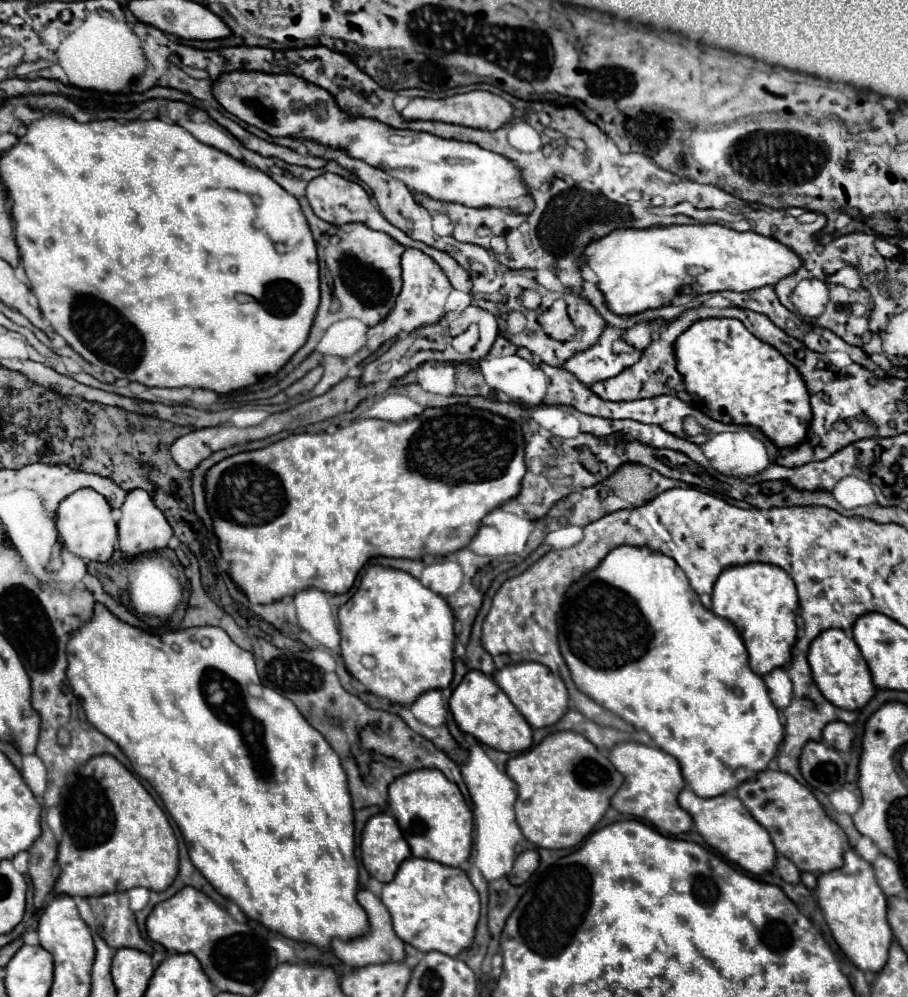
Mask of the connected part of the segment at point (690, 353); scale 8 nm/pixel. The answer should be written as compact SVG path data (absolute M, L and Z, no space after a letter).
M708 318L694 322L674 344L678 372L684 376L686 392L692 396L692 404L706 412L712 420L724 424L754 426L764 436L778 444L778 448L798 448L806 440L810 428L810 396L800 372L770 344L752 336L740 320L732 318Z

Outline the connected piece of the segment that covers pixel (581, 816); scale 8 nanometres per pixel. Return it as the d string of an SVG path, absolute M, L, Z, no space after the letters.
M556 732L546 736L532 750L510 758L506 764L506 772L518 784L516 820L522 834L538 848L550 850L574 848L576 844L580 844L600 822L600 818L610 806L610 798L622 784L622 774L610 764L610 760L598 748L594 748L594 744L590 744L582 734L576 732Z

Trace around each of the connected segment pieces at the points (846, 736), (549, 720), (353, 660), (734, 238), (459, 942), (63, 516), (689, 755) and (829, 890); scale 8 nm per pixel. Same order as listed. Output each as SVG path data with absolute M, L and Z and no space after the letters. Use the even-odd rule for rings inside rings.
M830 722L822 732L824 742L840 752L848 752L852 748L854 736L856 736L854 730L846 722Z
M520 662L504 666L494 674L494 682L504 690L510 702L520 710L526 722L532 728L546 728L554 726L568 710L568 692L560 676L554 676L546 666L536 662Z
M370 566L362 580L356 594L340 608L338 612L340 622L340 654L348 668L348 672L366 686L366 690L374 696L388 698L396 704L412 704L422 692L428 690L440 690L448 688L452 682L452 668L454 668L454 614L446 600L438 594L434 594L430 588L422 586L420 580L412 578L410 574L402 570L382 568L382 566ZM364 654L374 656L376 668L366 670L360 664L360 658Z
M690 224L690 226L654 226L654 228L618 228L602 240L594 240L586 248L586 266L598 278L598 290L604 296L604 304L618 316L640 314L650 308L672 304L678 294L708 294L708 292L746 292L762 286L774 286L780 278L790 276L800 268L800 258L776 238L768 238L756 232L736 232L722 224Z
M408 858L400 864L392 882L382 888L382 904L386 904L396 936L422 952L442 952L458 956L466 950L476 932L480 918L480 898L466 872L442 866L432 860Z
M82 488L68 498L64 498L56 510L56 530L62 546L84 562L108 562L116 546L116 522L112 518L112 508L98 492Z
M620 546L620 548L612 550L600 562L600 566L596 570L588 572L582 580L578 580L570 586L570 590L566 592L562 610L558 614L558 630L560 630L560 652L570 668L576 688L580 692L584 692L586 696L590 696L594 702L608 708L610 712L618 714L622 720L632 724L636 730L648 732L648 736L656 742L658 748L662 748L666 754L678 758L682 776L694 794L698 794L702 798L714 798L714 796L732 792L746 780L752 780L758 772L766 770L770 760L778 754L778 748L782 744L784 726L780 722L778 710L774 708L774 704L766 692L764 680L750 670L748 652L746 652L746 646L744 646L738 630L726 618L718 618L716 614L712 614L710 610L706 610L700 604L698 594L690 588L688 578L684 576L684 572L678 568L678 564L672 558L650 552L648 548L634 548L634 546Z
M848 850L844 854L842 868L818 876L816 894L818 894L818 904L824 912L824 918L840 950L862 972L878 974L882 970L882 964L886 964L888 960L892 930L886 920L886 896L876 884L872 866L864 862L854 850Z

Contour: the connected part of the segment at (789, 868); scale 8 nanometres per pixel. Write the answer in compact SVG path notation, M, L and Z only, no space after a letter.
M778 856L776 870L778 870L778 874L782 876L784 882L788 882L788 884L798 884L800 882L800 870L786 856Z

